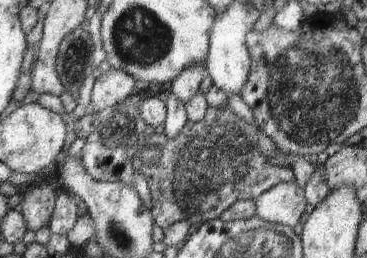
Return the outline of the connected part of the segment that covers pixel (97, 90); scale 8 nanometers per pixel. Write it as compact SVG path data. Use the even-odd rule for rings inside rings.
M112 69L103 75L99 74L92 88L90 111L99 114L134 99L136 86L134 78L120 70Z

